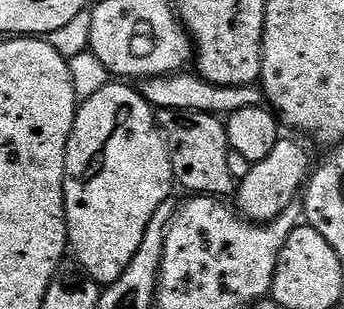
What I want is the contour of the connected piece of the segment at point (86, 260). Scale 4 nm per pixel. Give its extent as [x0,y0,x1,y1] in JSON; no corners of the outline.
[65,84,175,287]

